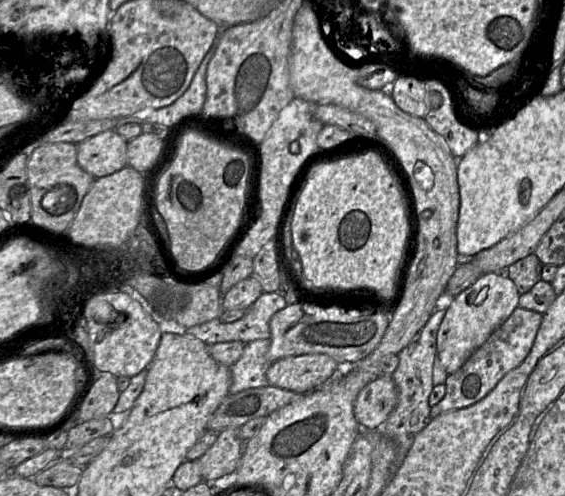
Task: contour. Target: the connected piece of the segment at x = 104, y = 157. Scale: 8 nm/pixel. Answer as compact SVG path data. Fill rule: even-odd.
M116 130L100 132L77 144L77 161L94 178L110 175L127 166L127 141Z

